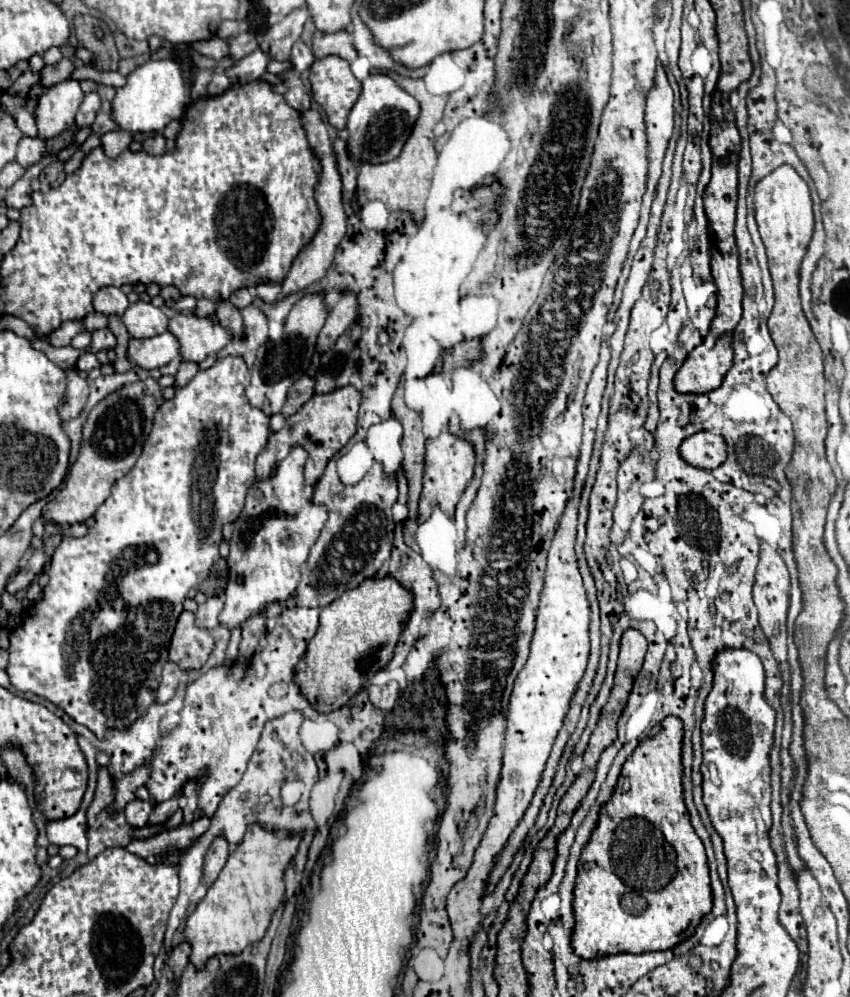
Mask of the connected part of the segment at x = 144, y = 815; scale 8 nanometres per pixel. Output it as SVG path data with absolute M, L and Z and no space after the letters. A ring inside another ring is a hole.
M132 800L126 806L126 820L132 828L142 828L148 822L148 816L152 812L152 802L148 800Z

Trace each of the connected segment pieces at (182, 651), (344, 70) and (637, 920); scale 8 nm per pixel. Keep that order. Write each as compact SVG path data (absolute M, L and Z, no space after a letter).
M182 612L170 642L170 660L184 670L202 668L212 652L212 636L194 624L192 612Z
M340 56L316 58L310 66L310 84L312 96L324 108L328 122L336 130L344 130L348 112L362 90L362 84L350 72L350 64Z
M666 716L638 744L622 764L618 784L606 804L600 806L598 822L582 848L574 886L572 950L582 958L648 950L668 950L696 930L704 914L712 910L712 890L702 840L696 836L682 800L682 722Z

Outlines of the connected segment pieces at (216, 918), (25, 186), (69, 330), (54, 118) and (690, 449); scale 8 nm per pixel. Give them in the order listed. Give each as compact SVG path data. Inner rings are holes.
M250 824L244 840L228 856L216 882L208 888L204 900L194 908L184 926L184 940L190 944L190 962L202 970L206 960L220 954L240 954L246 946L260 942L270 916L284 896L284 870L296 854L300 838L268 832L260 824Z
M46 155L36 166L28 168L26 174L24 174L14 186L10 186L10 188L6 190L6 198L4 198L6 206L8 206L8 208L16 208L16 210L22 210L24 206L30 206L30 204L32 204L32 200L30 200L30 194L32 194L30 182L32 182L34 178L37 178L46 166L57 161L56 155Z
M68 320L68 322L62 322L60 328L56 332L50 334L50 344L52 346L68 346L70 340L80 334L80 332L86 332L86 326L84 326L84 320Z
M64 80L38 96L34 108L34 120L38 126L38 138L48 140L74 124L76 110L84 98L76 80Z
M696 432L688 436L678 448L682 460L686 460L694 468L714 470L726 458L724 438L712 432Z

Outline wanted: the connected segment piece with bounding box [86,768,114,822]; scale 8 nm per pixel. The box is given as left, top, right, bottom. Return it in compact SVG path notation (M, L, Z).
M100 768L98 772L98 786L96 786L96 794L94 794L94 800L86 812L88 816L88 822L92 822L96 818L96 814L100 810L104 810L110 802L112 802L112 794L114 794L114 780L112 776L108 774L106 768Z

